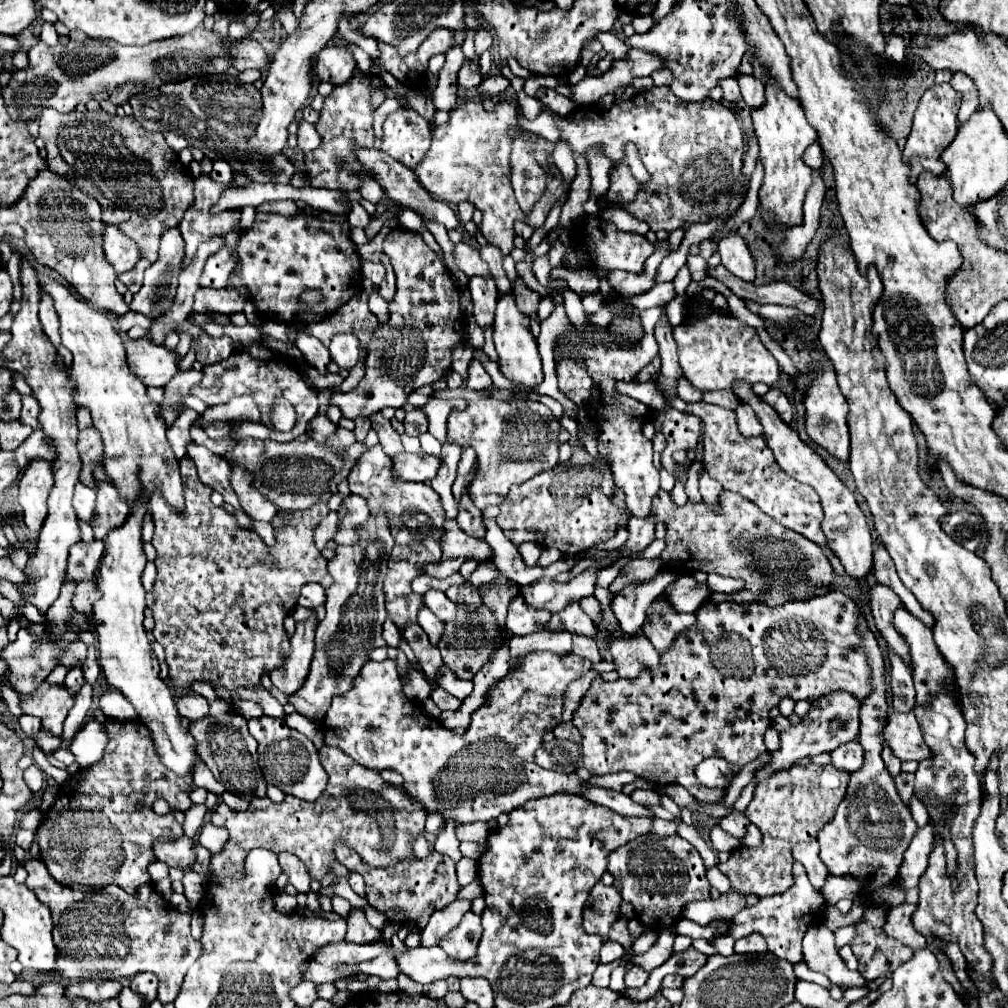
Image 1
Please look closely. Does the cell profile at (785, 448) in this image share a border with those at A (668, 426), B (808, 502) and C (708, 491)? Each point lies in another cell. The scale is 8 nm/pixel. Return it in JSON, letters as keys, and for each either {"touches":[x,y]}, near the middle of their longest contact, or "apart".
{"A":"apart","B":{"touches":[800,482]},"C":"apart"}

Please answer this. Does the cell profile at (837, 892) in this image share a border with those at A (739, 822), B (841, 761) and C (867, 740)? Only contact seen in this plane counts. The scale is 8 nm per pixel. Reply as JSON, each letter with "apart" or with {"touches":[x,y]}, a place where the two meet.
{"A":"apart","B":"apart","C":{"touches":[846,875]}}

